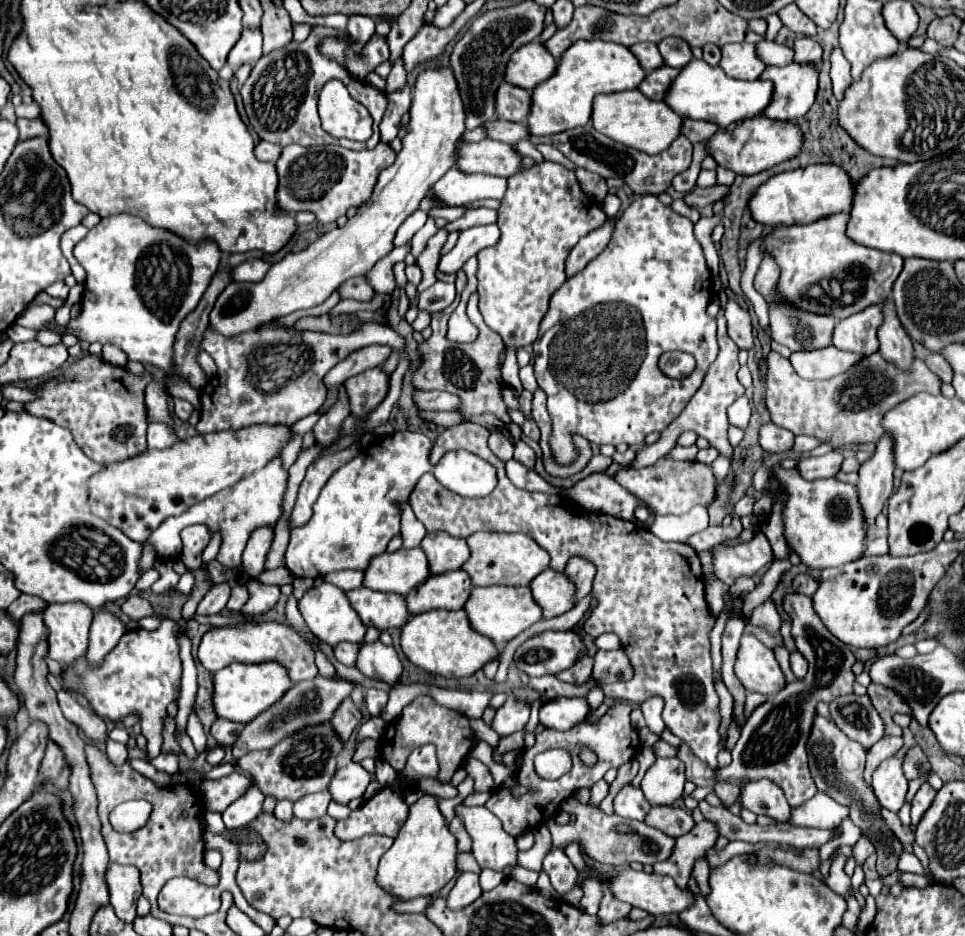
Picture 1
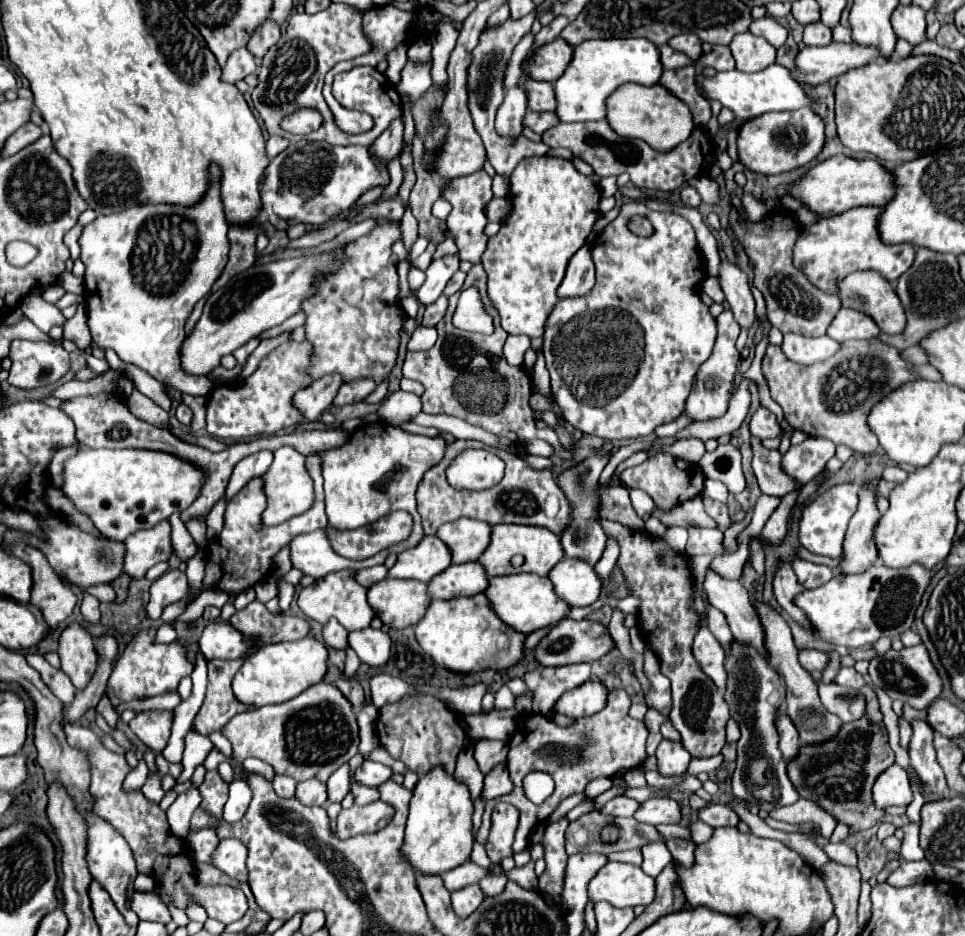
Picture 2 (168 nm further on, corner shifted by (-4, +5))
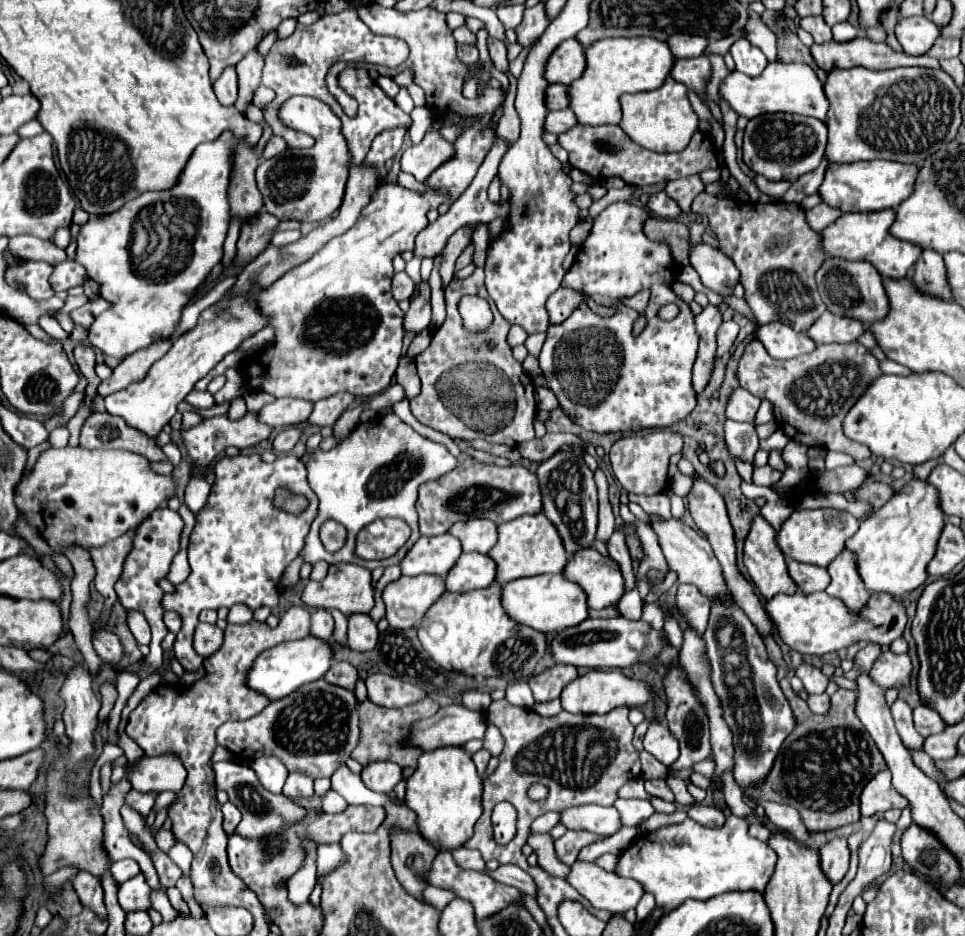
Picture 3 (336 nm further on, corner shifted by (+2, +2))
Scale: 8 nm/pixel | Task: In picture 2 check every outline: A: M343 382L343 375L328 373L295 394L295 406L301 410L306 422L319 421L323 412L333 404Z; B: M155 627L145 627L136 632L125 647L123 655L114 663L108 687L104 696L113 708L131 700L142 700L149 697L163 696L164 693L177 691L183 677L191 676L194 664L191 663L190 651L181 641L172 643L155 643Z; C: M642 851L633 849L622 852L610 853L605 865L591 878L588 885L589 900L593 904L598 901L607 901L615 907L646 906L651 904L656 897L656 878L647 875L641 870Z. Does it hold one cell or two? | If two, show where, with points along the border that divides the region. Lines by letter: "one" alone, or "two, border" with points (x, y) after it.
A: one
B: one
C: two, border (607, 859), (629, 862), (639, 866)

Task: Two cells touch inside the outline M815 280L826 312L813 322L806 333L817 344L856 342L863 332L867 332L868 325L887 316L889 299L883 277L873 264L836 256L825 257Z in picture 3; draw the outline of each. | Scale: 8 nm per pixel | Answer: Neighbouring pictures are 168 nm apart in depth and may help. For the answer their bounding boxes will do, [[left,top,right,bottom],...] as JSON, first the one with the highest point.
[[815,256,889,326],[806,310,867,344]]

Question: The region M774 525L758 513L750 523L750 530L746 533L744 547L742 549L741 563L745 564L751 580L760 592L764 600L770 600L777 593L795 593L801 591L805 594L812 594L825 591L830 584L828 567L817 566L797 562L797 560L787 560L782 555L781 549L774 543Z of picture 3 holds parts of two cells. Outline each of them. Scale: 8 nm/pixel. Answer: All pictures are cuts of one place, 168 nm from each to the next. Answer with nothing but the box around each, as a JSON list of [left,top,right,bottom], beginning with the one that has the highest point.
[[741,513,798,600],[788,560,830,594]]

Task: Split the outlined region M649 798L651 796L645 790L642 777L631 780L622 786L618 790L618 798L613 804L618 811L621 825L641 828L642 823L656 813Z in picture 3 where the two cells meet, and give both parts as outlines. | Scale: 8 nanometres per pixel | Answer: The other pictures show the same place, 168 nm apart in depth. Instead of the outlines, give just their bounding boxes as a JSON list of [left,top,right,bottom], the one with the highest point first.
[[618,777,651,799],[613,797,656,828]]

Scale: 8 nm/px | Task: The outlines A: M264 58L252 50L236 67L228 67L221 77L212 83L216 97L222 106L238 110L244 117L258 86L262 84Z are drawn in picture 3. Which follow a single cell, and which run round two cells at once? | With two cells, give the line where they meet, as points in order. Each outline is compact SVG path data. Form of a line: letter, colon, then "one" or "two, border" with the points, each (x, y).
A: two, border (236, 67), (237, 98), (233, 107)

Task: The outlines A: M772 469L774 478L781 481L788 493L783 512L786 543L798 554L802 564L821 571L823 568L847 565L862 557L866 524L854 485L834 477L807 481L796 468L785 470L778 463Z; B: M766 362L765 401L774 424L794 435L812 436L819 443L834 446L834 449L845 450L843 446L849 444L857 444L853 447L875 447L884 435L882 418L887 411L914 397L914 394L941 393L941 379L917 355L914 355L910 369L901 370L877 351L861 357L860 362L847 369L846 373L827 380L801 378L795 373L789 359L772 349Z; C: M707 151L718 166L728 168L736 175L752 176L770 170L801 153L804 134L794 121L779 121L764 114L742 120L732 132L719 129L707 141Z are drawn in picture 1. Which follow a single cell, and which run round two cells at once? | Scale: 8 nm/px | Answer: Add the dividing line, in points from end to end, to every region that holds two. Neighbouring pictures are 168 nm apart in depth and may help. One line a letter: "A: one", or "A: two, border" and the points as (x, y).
A: one
B: one
C: one

